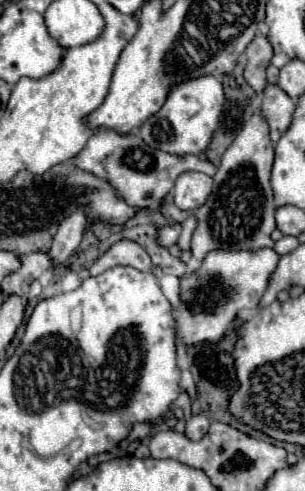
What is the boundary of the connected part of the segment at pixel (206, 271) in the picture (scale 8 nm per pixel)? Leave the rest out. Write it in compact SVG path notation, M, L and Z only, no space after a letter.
M261 248L253 252L225 252L213 250L203 260L201 268L181 278L181 304L177 334L185 346L195 346L201 342L219 342L223 334L233 324L241 308L257 308L259 300L267 288L269 276L275 270L279 256L273 248Z

